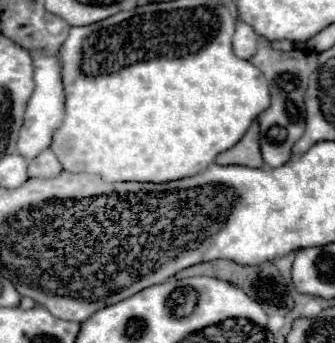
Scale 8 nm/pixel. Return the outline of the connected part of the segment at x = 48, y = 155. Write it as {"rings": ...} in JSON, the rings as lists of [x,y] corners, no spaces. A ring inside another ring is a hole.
{"rings":[[[44,150],[40,156],[36,156],[28,164],[28,176],[30,178],[56,178],[56,174],[62,172],[62,164],[54,156],[52,150]]]}

